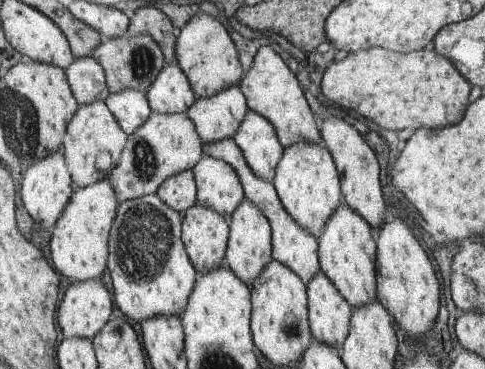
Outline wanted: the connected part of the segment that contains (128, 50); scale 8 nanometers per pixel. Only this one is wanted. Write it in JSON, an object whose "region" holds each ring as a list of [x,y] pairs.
{"region":[[[148,35],[103,39],[102,43],[95,48],[92,57],[97,59],[105,69],[105,79],[110,93],[134,89],[148,95],[148,90],[154,86],[154,82],[162,74],[166,65],[160,47]]]}

